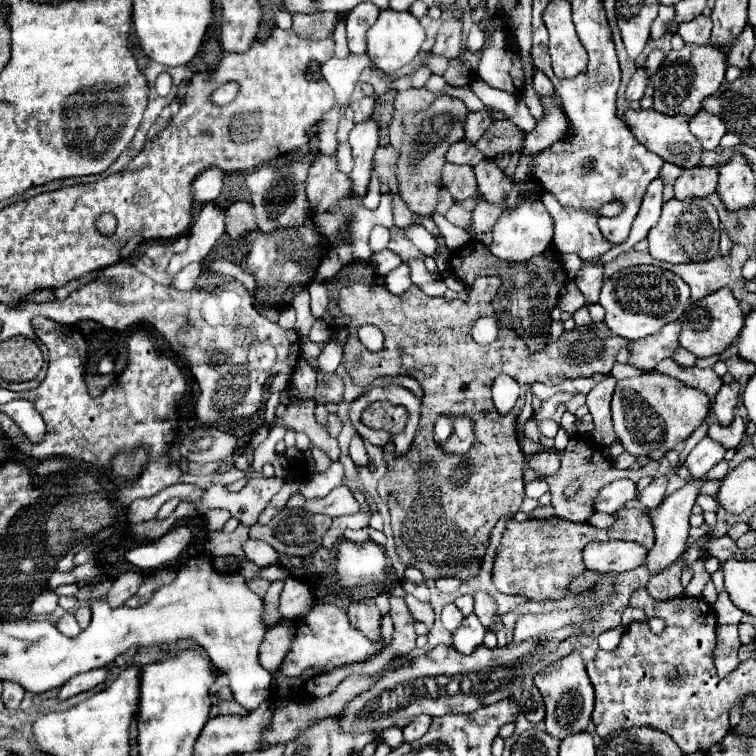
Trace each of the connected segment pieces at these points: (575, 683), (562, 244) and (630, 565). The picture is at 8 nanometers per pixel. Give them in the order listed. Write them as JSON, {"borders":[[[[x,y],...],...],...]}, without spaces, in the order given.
{"borders":[[[[574,650],[572,654],[540,670],[534,676],[534,684],[538,686],[546,704],[546,732],[550,732],[550,736],[564,740],[566,736],[586,730],[586,724],[590,722],[592,708],[594,708],[594,688],[586,674],[580,650]]],[[[542,192],[540,200],[554,218],[554,248],[558,252],[574,252],[582,260],[590,260],[612,248],[598,228],[600,210],[590,212],[584,208],[564,208],[548,192]]],[[[608,540],[608,542],[590,542],[582,554],[588,570],[620,574],[642,566],[648,550],[636,542]]]]}

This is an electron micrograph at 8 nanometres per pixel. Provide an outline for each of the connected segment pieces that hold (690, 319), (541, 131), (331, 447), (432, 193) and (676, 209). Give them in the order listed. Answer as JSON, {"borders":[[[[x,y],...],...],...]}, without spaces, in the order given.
{"borders":[[[[720,288],[718,292],[712,292],[710,296],[688,304],[684,314],[680,316],[680,322],[682,322],[680,344],[686,350],[690,350],[696,358],[708,358],[714,354],[722,354],[738,338],[744,326],[744,312],[734,300],[730,288]]],[[[540,98],[544,110],[546,110],[546,118],[538,122],[538,126],[534,128],[534,132],[530,132],[526,136],[526,148],[524,154],[534,154],[550,148],[554,142],[566,140],[570,136],[568,130],[568,120],[562,114],[562,110],[558,110],[556,100],[554,98]]],[[[294,400],[282,416],[276,416],[271,428],[286,426],[290,430],[300,430],[308,436],[313,446],[326,452],[332,461],[337,461],[340,456],[338,442],[328,432],[324,432],[326,430],[324,426],[316,422],[314,406],[316,406],[314,400]]],[[[438,96],[426,110],[416,114],[416,128],[408,128],[408,124],[412,126],[412,114],[406,114],[402,118],[404,138],[396,162],[396,182],[400,198],[416,216],[432,216],[436,212],[440,196],[440,174],[446,162],[444,154],[450,148],[450,144],[462,140],[466,114],[468,110],[462,100],[456,100],[452,96]]],[[[690,198],[690,200],[668,200],[662,206],[660,222],[648,234],[650,254],[656,260],[670,264],[684,262],[704,262],[718,254],[718,214],[716,208],[706,198]]]]}

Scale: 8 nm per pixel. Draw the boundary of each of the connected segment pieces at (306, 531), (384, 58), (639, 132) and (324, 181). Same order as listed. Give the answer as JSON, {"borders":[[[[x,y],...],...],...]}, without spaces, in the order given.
{"borders":[[[[284,508],[268,524],[254,524],[250,528],[250,538],[264,540],[274,548],[292,548],[288,544],[296,544],[298,556],[304,558],[320,546],[330,524],[330,516],[312,514],[304,508]]],[[[382,10],[376,24],[368,30],[366,34],[368,38],[368,56],[372,58],[372,62],[382,68],[388,74],[394,74],[396,70],[404,68],[406,64],[410,64],[416,54],[422,48],[424,42],[424,30],[420,26],[420,22],[416,20],[416,16],[412,16],[408,10],[404,12],[396,12],[396,10]]],[[[628,110],[624,114],[626,124],[630,124],[630,128],[634,130],[636,138],[640,144],[644,144],[650,152],[658,154],[662,160],[672,162],[680,168],[694,168],[700,166],[700,158],[702,158],[702,146],[700,142],[692,136],[692,132],[688,130],[688,118],[678,114],[678,116],[662,116],[654,110]]],[[[320,152],[314,156],[306,192],[314,212],[330,212],[334,204],[346,200],[346,192],[350,192],[350,186],[346,174],[338,170],[334,156],[324,156]]]]}

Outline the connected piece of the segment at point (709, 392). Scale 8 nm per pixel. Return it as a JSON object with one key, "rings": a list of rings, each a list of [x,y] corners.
{"rings":[[[666,358],[666,360],[658,362],[654,370],[660,372],[660,374],[670,374],[670,376],[678,378],[680,382],[684,382],[686,386],[702,390],[710,400],[714,400],[716,392],[722,386],[722,378],[716,376],[716,372],[712,368],[706,368],[706,370],[700,370],[696,366],[694,368],[682,368],[682,366],[674,364],[672,358]]]}

